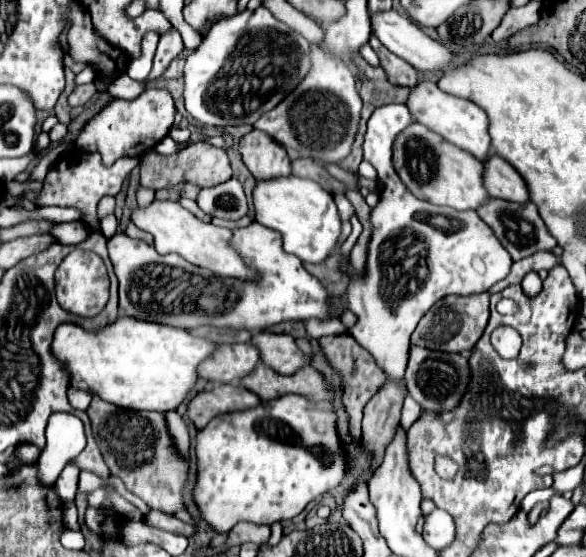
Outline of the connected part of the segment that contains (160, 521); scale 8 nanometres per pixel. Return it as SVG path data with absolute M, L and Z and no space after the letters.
M151 509L151 511L145 515L143 521L145 521L149 527L157 527L157 529L171 531L171 533L185 535L185 537L189 537L189 535L195 533L195 527L193 527L193 525L183 523L183 521L179 521L177 517L167 515L167 513L163 513L163 511L153 511L153 509Z

